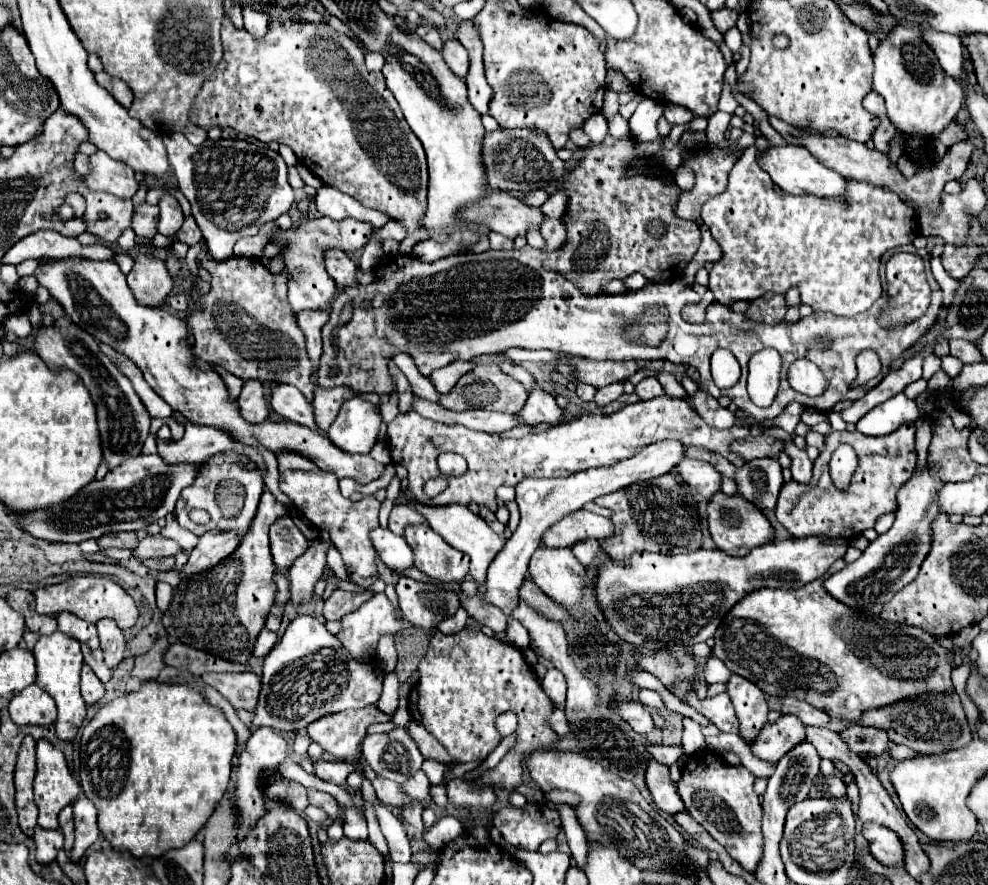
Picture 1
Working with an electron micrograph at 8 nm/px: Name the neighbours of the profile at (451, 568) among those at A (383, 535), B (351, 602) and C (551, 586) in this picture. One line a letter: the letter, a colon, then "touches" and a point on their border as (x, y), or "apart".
A: touches (411, 549)
B: apart
C: apart

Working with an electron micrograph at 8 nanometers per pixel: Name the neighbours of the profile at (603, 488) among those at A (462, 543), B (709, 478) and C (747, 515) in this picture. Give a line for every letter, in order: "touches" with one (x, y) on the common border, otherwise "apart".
A: touches (492, 561)
B: touches (678, 463)
C: apart

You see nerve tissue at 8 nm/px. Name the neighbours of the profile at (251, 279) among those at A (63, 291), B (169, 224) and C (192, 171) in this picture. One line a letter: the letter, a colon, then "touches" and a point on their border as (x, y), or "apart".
A: touches (186, 325)
B: apart
C: touches (219, 261)

